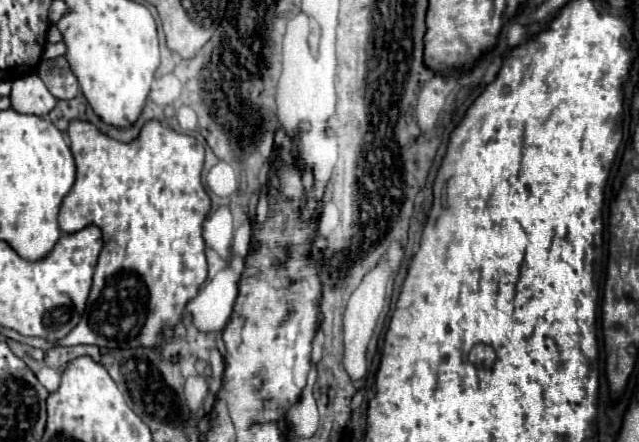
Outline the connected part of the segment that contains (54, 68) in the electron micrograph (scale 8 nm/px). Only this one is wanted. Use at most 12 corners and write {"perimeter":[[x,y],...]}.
{"perimeter":[[65,56],[43,58],[39,76],[57,100],[79,94]]}

